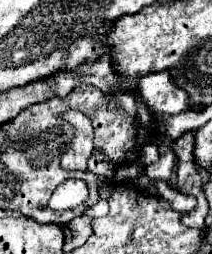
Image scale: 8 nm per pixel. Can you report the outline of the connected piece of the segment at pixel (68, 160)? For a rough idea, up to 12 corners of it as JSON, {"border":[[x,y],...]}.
{"border":[[79,111],[63,113],[77,135],[61,167],[85,171],[93,153],[91,121]]}

